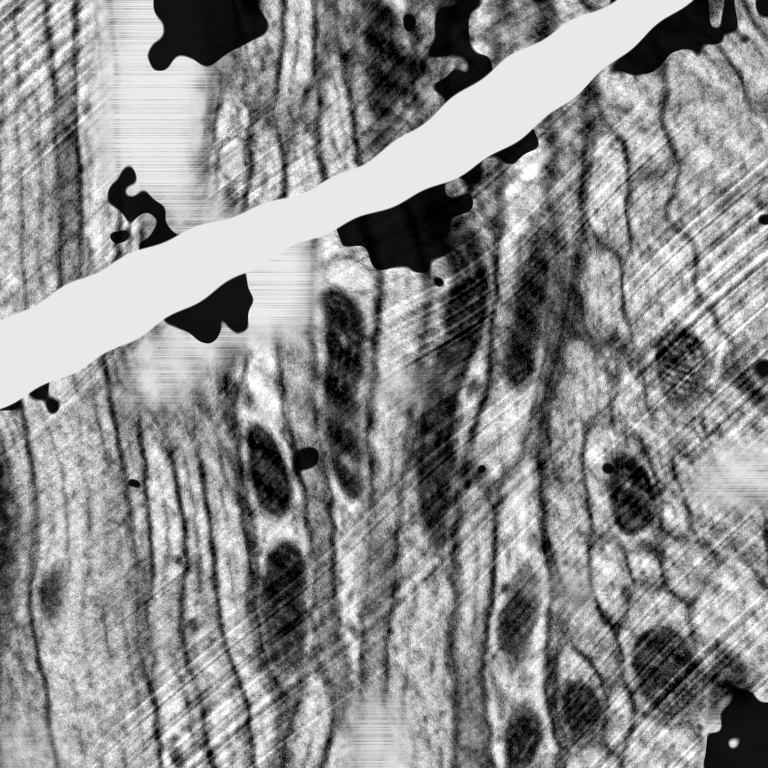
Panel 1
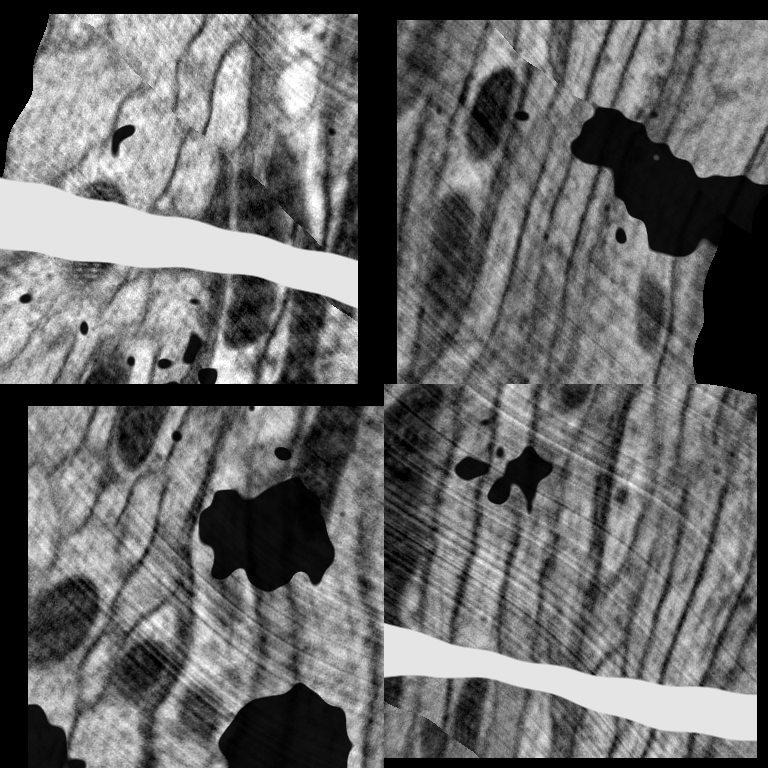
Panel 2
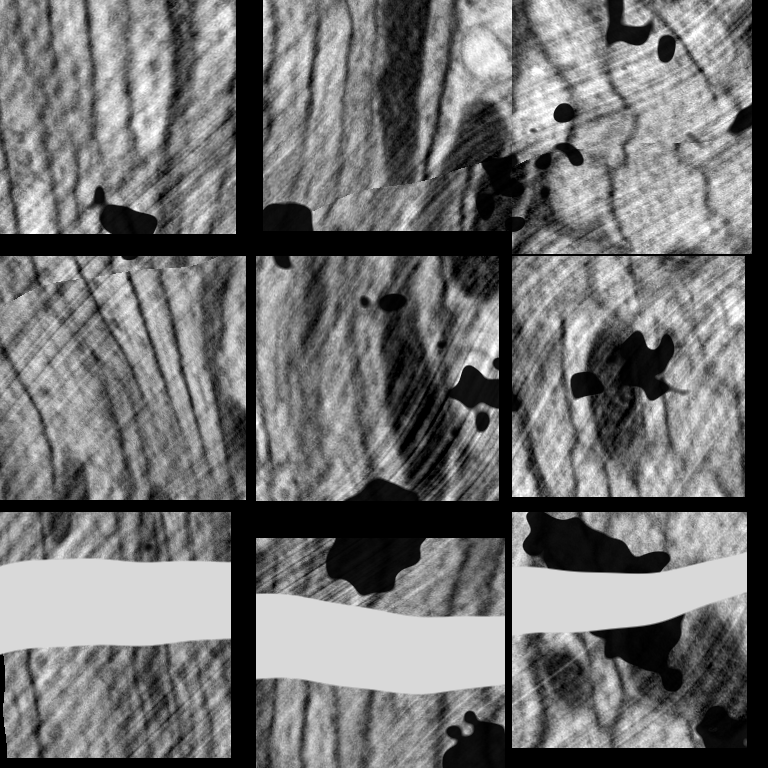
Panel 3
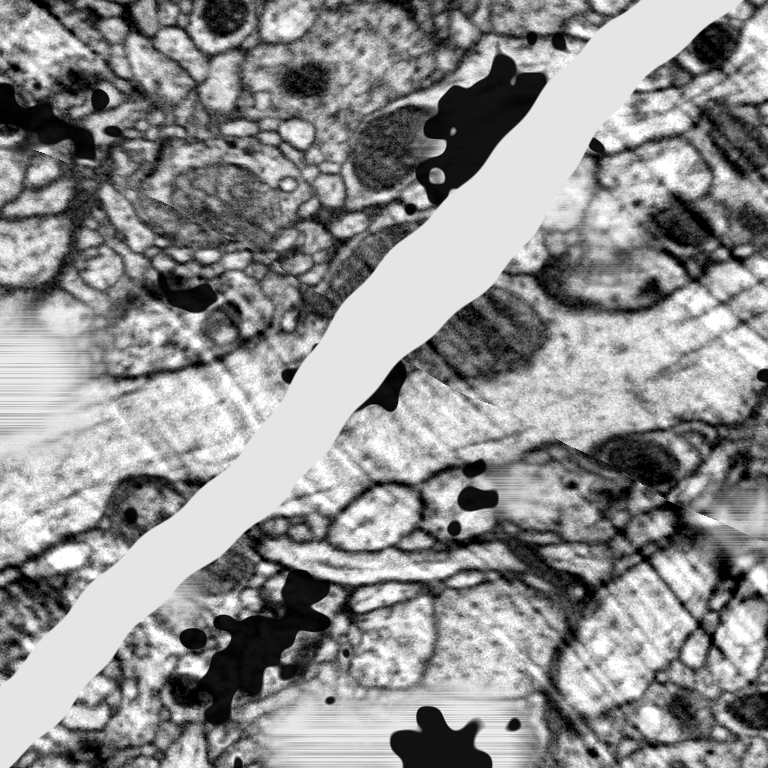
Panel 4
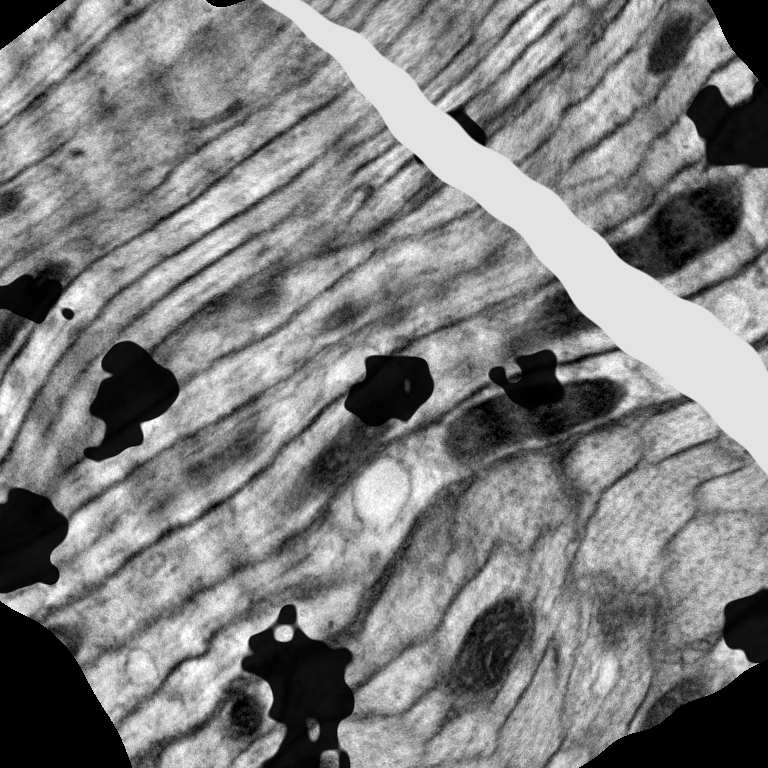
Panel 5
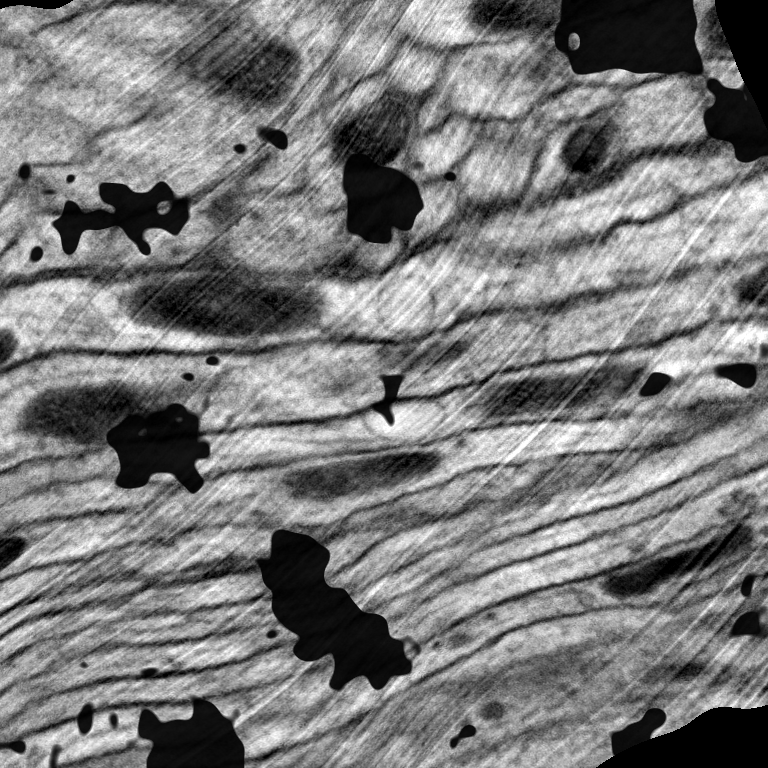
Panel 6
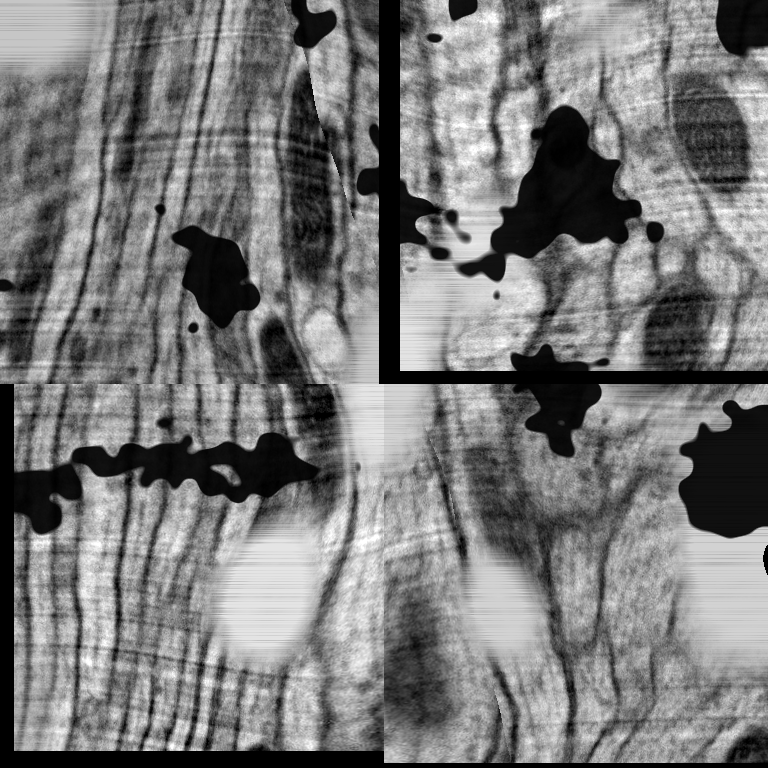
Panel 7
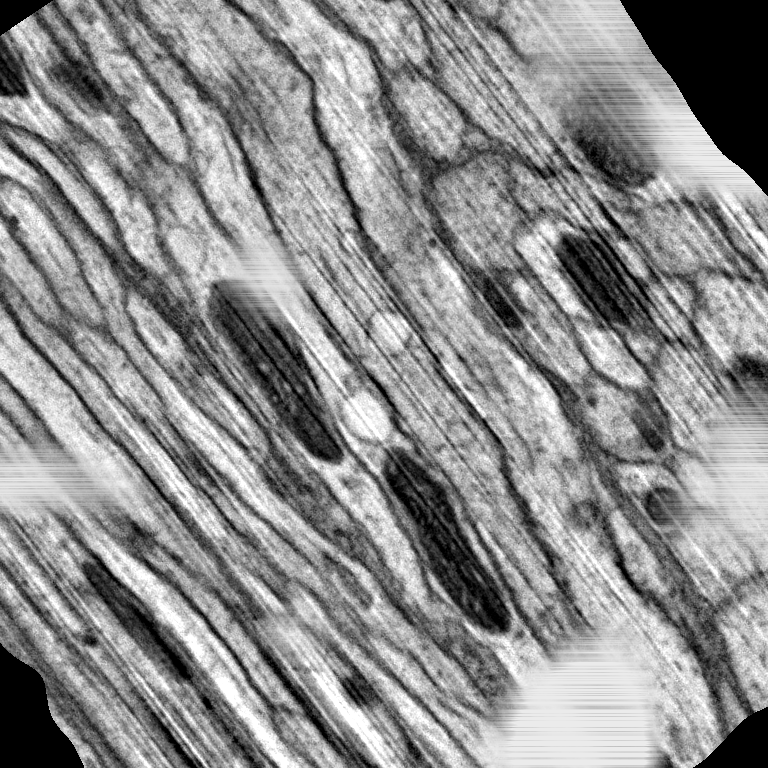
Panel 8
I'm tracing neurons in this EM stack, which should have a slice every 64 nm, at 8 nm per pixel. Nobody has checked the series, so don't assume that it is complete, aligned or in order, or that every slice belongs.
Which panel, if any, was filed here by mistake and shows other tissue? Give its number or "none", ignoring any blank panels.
4

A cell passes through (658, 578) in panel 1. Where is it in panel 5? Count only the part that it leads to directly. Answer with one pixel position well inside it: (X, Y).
(424, 718)

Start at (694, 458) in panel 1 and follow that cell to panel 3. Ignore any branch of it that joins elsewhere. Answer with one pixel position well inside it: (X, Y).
(646, 313)

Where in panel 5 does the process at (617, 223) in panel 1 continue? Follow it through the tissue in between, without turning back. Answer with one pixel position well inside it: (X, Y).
(695, 422)

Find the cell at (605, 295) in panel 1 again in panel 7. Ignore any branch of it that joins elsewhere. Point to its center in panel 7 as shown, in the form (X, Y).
(573, 578)

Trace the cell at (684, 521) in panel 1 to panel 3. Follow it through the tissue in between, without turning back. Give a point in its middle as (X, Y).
(654, 416)

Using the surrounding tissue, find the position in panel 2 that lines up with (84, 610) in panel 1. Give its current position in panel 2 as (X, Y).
(619, 324)

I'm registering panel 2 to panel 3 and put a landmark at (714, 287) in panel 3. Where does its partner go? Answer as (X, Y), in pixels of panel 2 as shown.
(47, 278)

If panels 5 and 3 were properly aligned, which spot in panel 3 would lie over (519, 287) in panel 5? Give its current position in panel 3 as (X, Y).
(357, 121)

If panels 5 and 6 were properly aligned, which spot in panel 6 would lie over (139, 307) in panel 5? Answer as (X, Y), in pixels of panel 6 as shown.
(561, 527)

